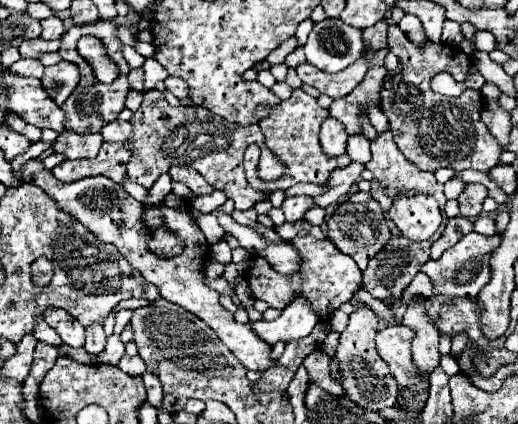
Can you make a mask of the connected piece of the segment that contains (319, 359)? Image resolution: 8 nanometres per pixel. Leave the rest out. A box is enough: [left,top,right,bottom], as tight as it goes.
[304,349,344,395]

